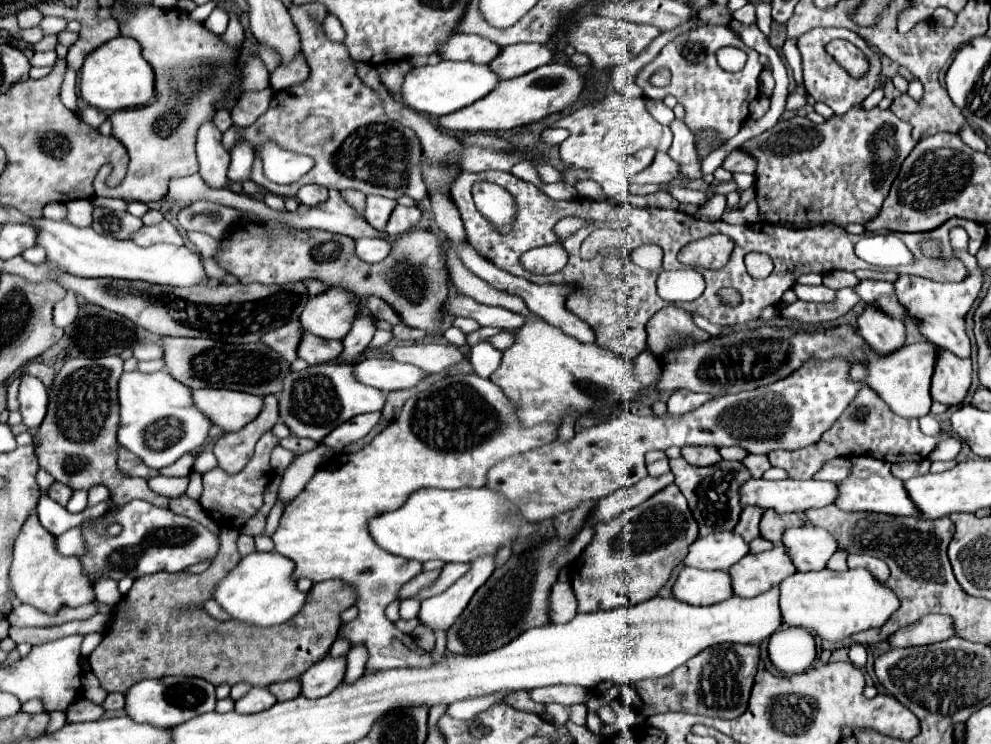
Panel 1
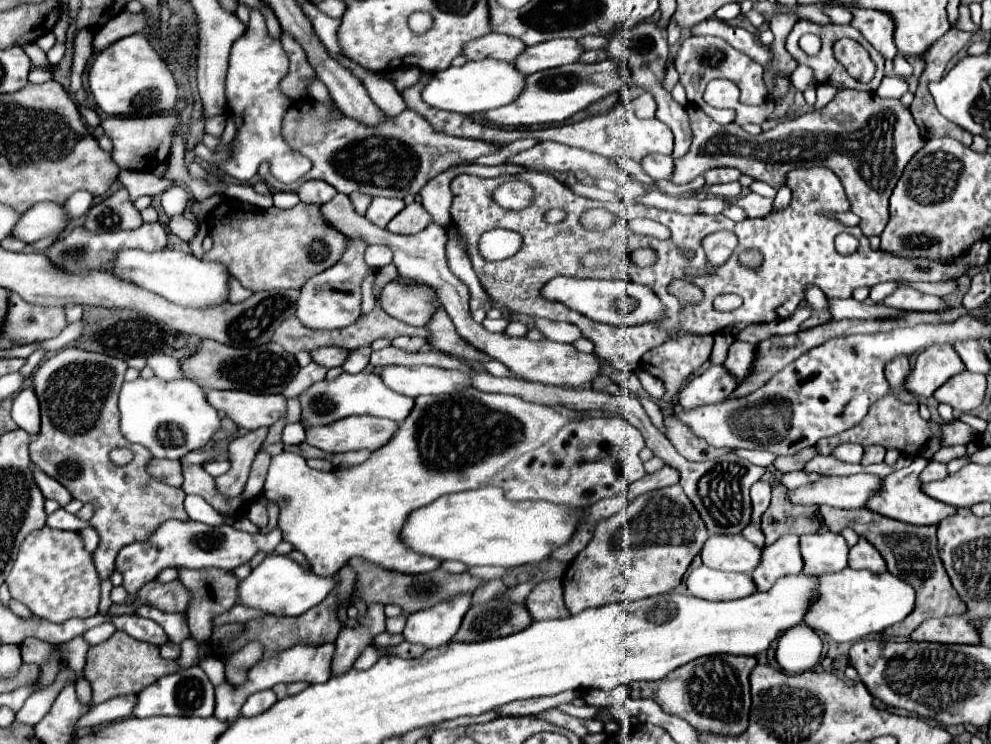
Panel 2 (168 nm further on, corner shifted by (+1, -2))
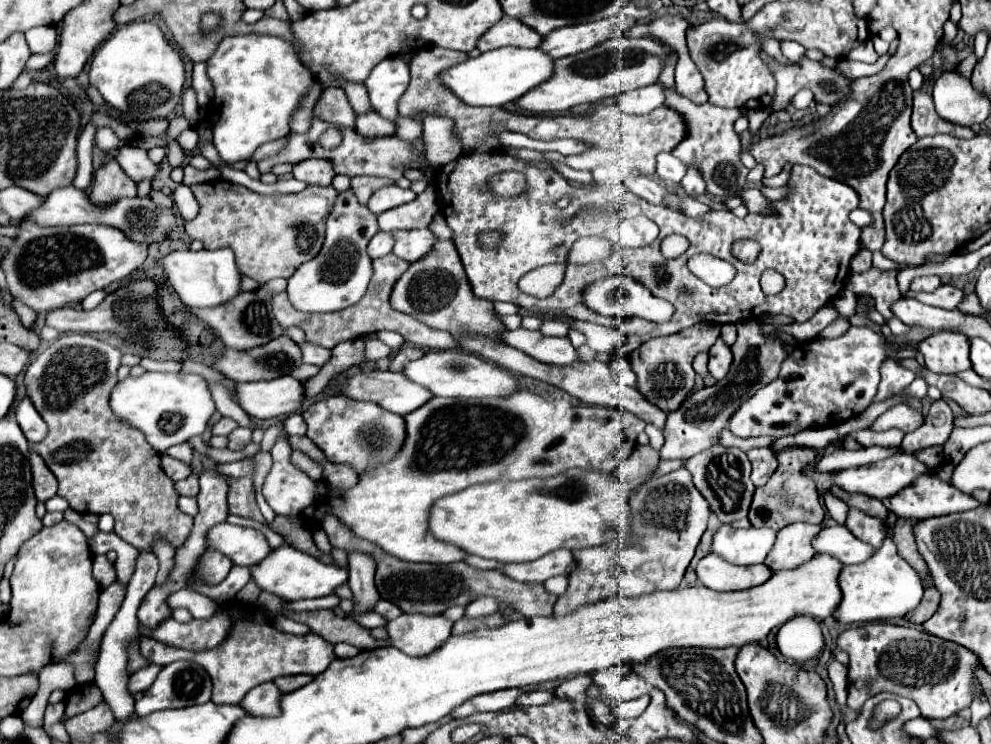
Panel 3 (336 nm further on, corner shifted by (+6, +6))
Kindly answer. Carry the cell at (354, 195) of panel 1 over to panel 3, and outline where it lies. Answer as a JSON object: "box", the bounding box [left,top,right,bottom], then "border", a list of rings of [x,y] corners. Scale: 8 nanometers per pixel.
{"box":[352,176,394,204],"border":[[[354,176],[352,178],[352,190],[358,196],[360,204],[368,204],[372,192],[390,184],[394,184],[394,180],[384,180],[380,176]]]}

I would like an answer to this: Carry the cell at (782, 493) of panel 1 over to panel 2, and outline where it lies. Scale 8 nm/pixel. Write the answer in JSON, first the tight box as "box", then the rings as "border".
{"box":[787,474,881,508],"border":[[[855,474],[855,476],[829,476],[817,482],[805,484],[795,490],[787,490],[793,504],[799,506],[833,506],[833,508],[861,508],[877,490],[881,478]]]}

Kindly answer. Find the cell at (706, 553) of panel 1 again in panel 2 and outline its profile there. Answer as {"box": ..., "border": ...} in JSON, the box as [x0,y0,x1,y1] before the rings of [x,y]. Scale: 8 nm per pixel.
{"box":[701,534,761,574],"border":[[[741,534],[709,536],[701,548],[701,562],[721,572],[745,572],[749,574],[759,564],[761,548],[745,540]]]}

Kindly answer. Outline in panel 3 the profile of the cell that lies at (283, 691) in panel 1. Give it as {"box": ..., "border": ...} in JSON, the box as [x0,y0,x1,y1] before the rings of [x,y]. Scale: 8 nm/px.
{"box":[274,674,314,694],"border":[[[298,674],[298,676],[282,676],[282,678],[274,680],[274,684],[278,684],[278,688],[284,694],[288,694],[288,692],[294,692],[294,690],[306,686],[312,680],[314,680],[314,676],[310,676],[310,674]]]}

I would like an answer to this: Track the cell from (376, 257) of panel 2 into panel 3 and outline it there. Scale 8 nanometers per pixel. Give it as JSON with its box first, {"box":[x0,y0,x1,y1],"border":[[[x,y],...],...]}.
{"box":[368,232,394,258],"border":[[[378,232],[368,244],[368,254],[372,258],[382,258],[390,254],[392,248],[394,248],[394,236],[390,236],[388,232]]]}

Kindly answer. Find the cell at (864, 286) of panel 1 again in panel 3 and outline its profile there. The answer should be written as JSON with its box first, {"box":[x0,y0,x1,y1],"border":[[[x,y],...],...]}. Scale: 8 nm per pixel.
{"box":[908,284,966,308],"border":[[[944,284],[944,286],[938,286],[934,292],[926,294],[926,292],[908,292],[910,298],[916,298],[916,300],[922,300],[924,304],[930,304],[930,306],[940,306],[940,308],[958,308],[958,304],[966,298],[966,292],[956,288],[956,286],[950,286],[950,284]]]}

